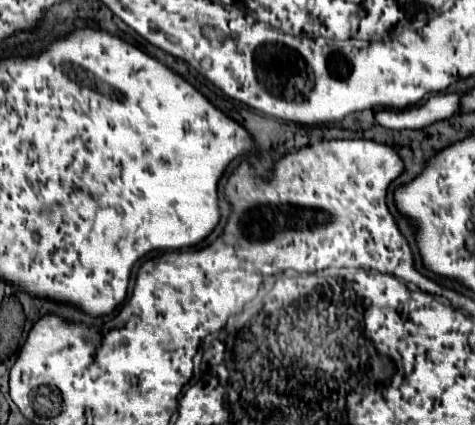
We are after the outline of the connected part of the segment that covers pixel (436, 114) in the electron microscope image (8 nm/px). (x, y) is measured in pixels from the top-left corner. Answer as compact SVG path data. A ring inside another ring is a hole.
M434 94L420 106L394 110L381 109L376 112L376 120L380 126L390 130L420 130L438 120L450 118L458 110L458 94Z

